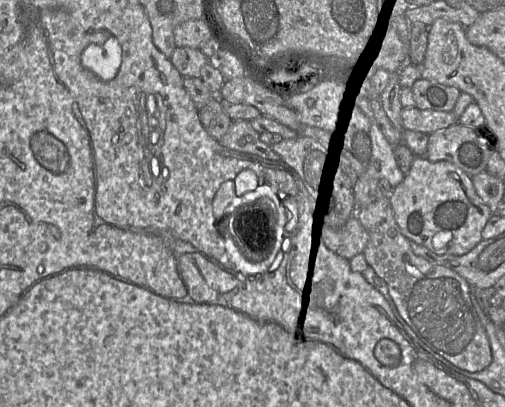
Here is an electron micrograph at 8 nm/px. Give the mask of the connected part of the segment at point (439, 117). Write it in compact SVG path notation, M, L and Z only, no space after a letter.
M417 107L403 108L401 119L404 129L426 134L447 128L457 122L453 111L421 110Z

